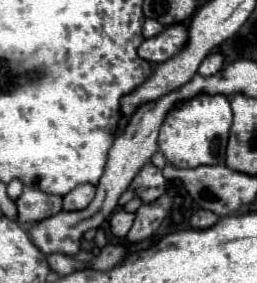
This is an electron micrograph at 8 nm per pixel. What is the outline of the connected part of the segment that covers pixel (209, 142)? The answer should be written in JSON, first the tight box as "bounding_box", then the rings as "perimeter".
{"bounding_box":[159,95,231,169],"perimeter":[[[197,95],[195,99],[177,105],[167,115],[159,131],[159,149],[165,159],[179,169],[225,163],[225,147],[231,121],[231,105],[225,95]]]}

